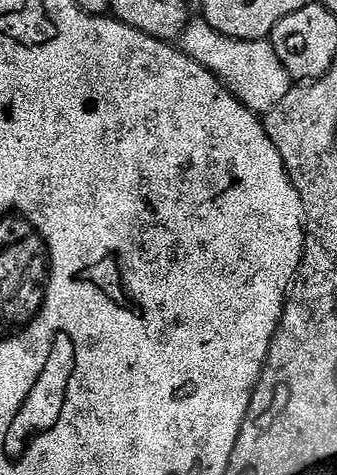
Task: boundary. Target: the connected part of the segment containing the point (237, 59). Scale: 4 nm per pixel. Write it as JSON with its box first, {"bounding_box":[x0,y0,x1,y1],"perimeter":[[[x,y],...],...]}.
{"bounding_box":[182,18,294,114],"perimeter":[[[203,18],[193,19],[185,28],[182,37],[182,50],[194,62],[201,64],[206,70],[210,70],[225,86],[235,94],[244,105],[257,114],[267,114],[286,98],[286,94],[294,86],[294,81],[288,75],[286,66],[282,66],[282,58],[274,50],[274,46],[267,39],[263,40],[235,40],[210,26]]]}

